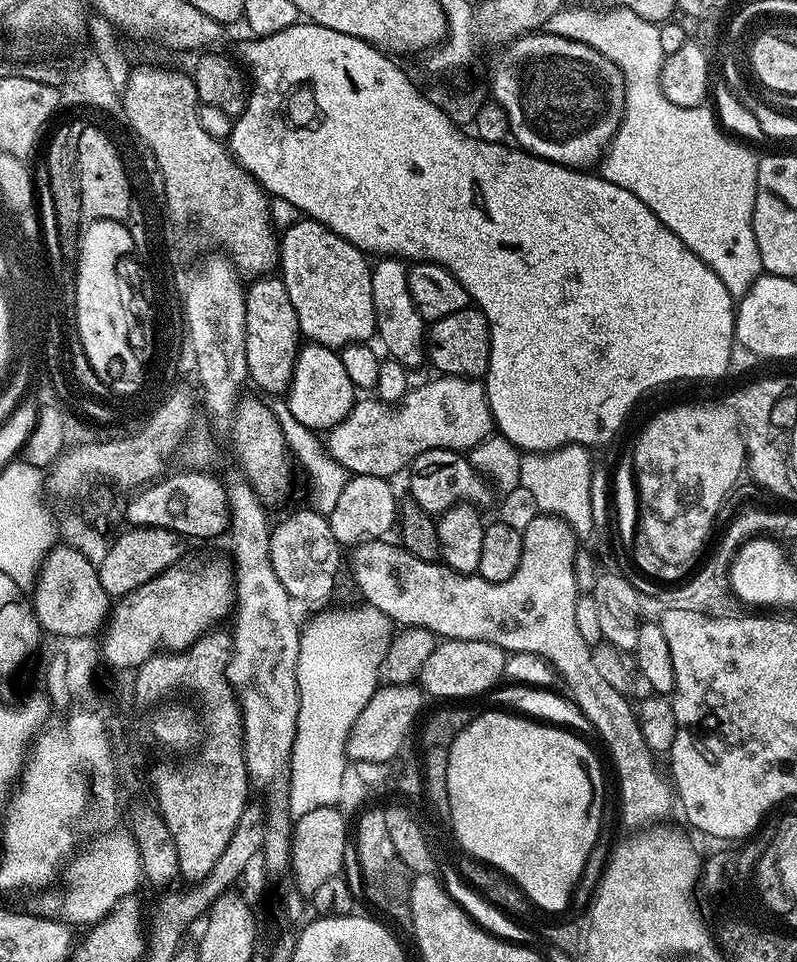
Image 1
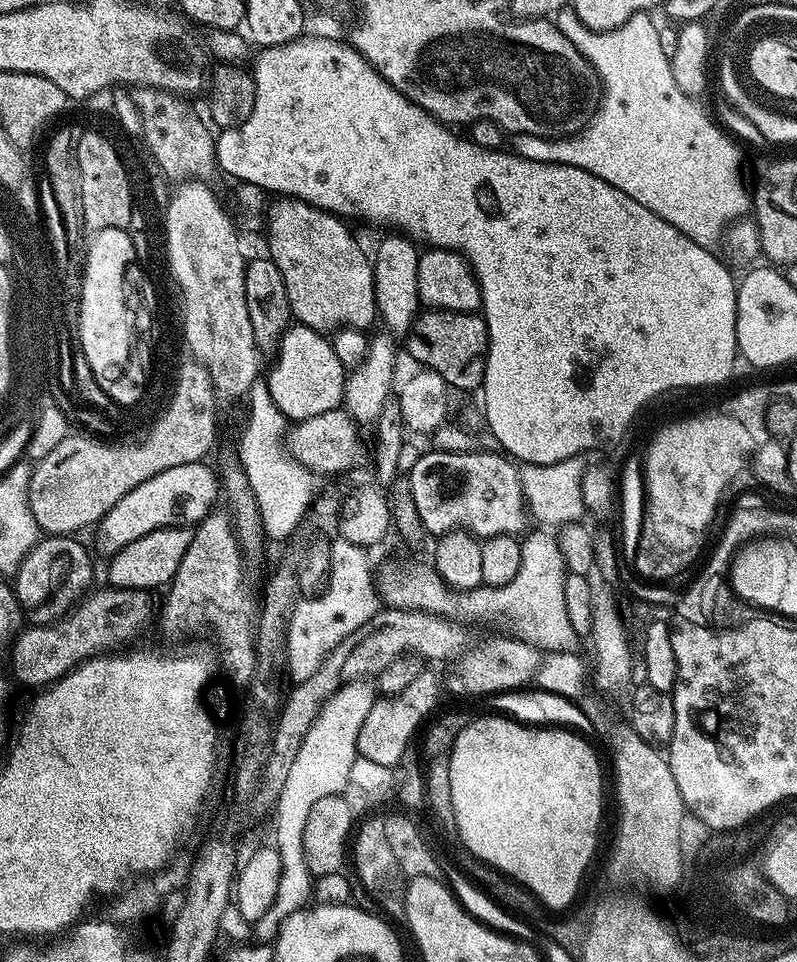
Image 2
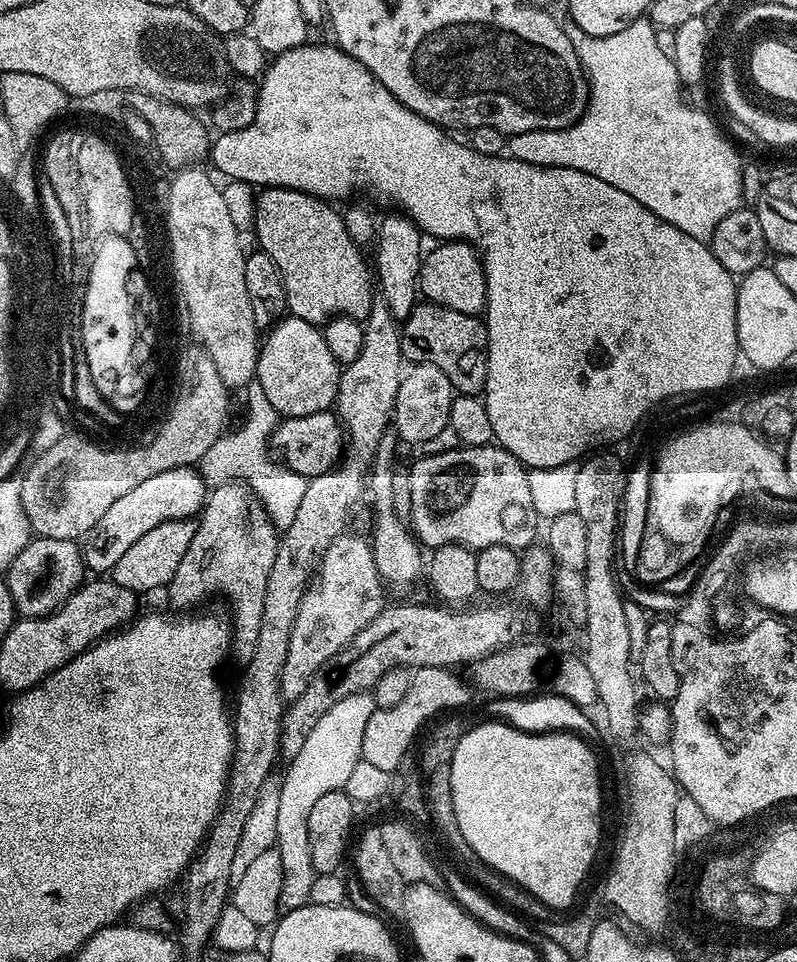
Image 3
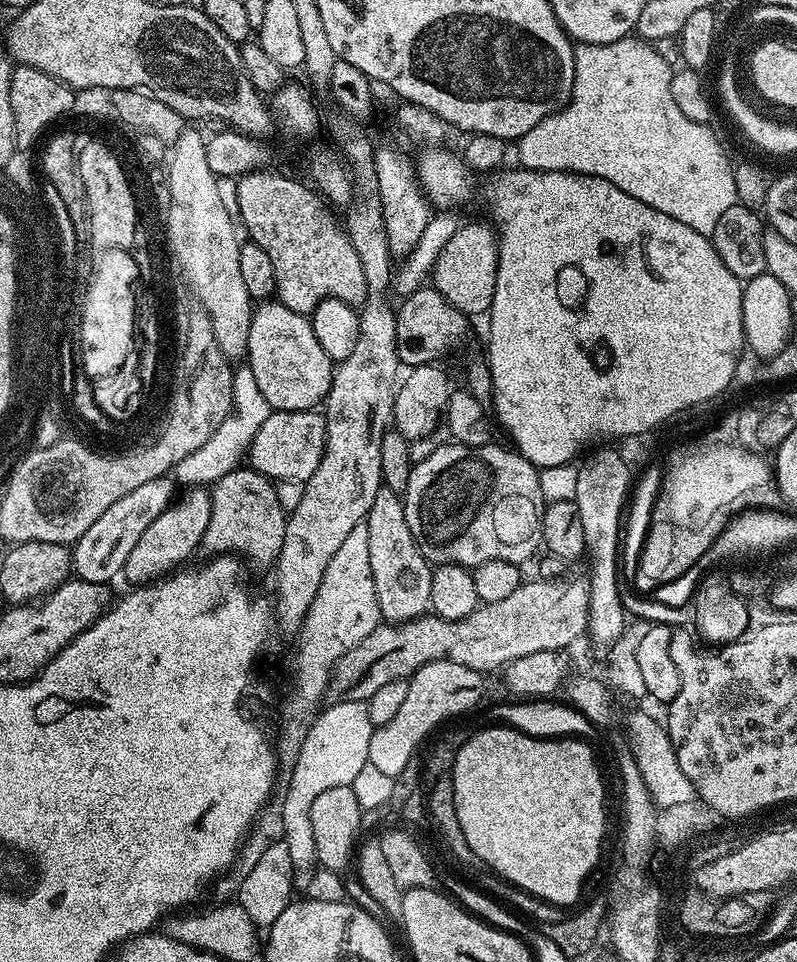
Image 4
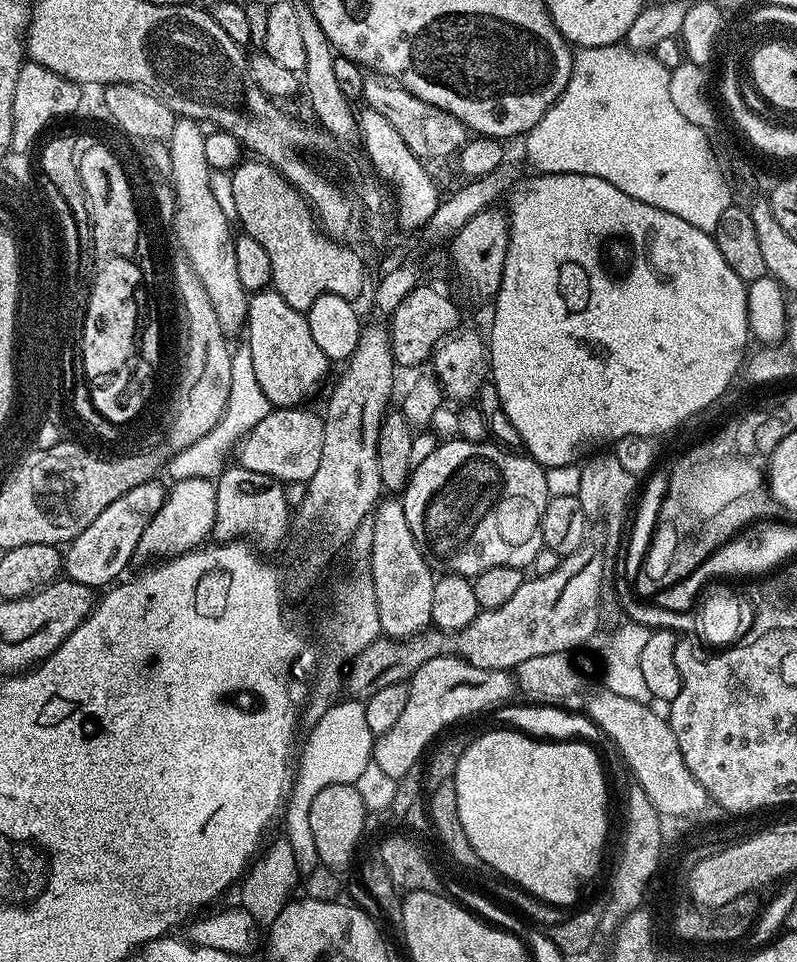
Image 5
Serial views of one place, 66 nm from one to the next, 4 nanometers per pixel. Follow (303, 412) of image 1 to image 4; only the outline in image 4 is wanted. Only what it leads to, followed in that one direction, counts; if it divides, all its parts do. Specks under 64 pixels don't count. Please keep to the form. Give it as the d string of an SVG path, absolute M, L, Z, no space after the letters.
M279 302L261 303L253 311L246 364L253 370L254 381L257 382L258 390L262 392L262 398L277 412L306 412L315 409L316 403L319 405L328 394L334 371L334 362L326 354L326 350L318 346L318 338L314 338L311 319Z

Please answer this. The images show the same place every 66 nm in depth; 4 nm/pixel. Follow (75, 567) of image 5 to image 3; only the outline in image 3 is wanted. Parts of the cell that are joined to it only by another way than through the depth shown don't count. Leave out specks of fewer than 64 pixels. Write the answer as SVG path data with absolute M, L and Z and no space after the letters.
M195 467L166 470L166 474L154 474L147 482L134 486L123 498L118 498L102 518L88 532L82 544L84 566L92 574L111 573L112 567L154 526L162 526L162 522L186 520L195 517L204 507L205 499L210 491L209 485Z

